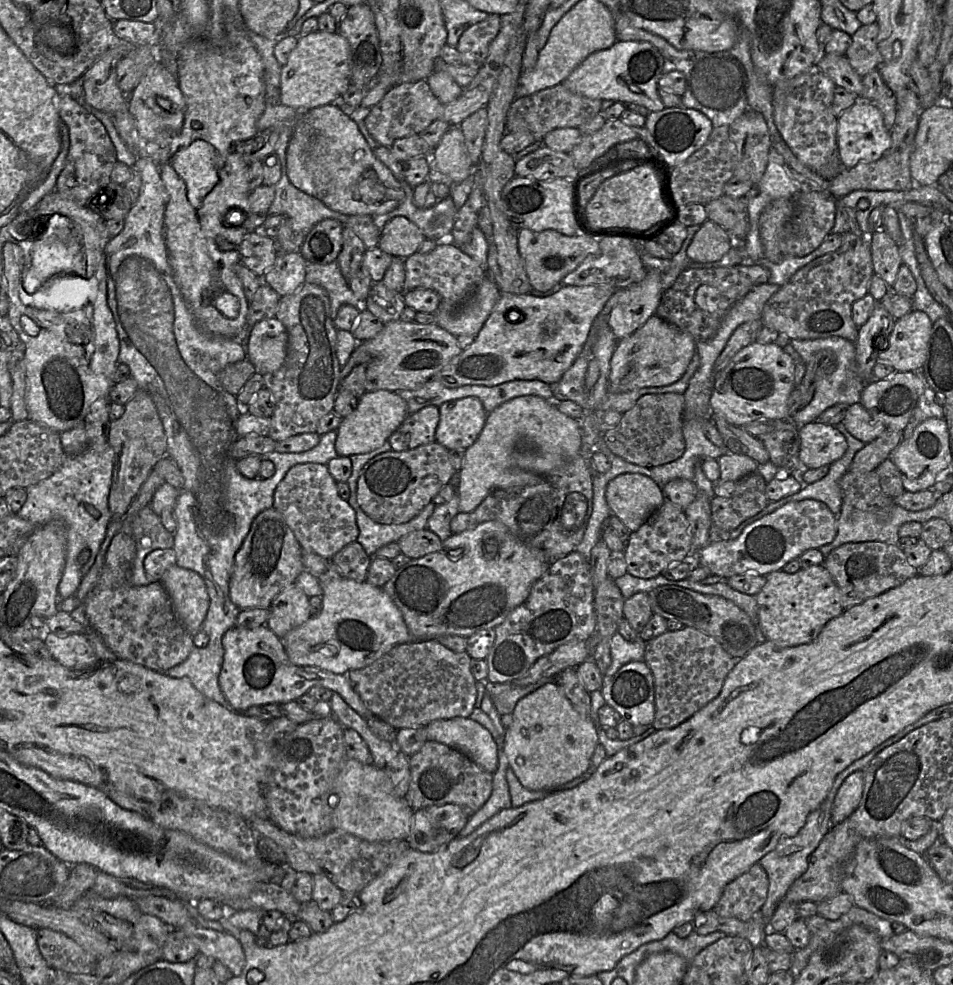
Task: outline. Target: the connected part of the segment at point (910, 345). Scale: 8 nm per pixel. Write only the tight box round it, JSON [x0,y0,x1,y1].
[878,310,932,372]

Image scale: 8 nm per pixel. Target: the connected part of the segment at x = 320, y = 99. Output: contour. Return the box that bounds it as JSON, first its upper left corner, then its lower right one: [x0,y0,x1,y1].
[281,31,351,111]

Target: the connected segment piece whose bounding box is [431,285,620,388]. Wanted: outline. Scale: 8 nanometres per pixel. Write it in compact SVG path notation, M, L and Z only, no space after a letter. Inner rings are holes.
M564 285L548 296L501 292L473 343L431 379L449 388L496 386L512 380L535 379L552 385L576 360L594 321L617 289L620 288L611 285ZM510 309L521 311L524 319L521 322L507 320L506 312Z

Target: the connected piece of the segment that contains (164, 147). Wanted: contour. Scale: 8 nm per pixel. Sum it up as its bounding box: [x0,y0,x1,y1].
[128,60,183,164]

